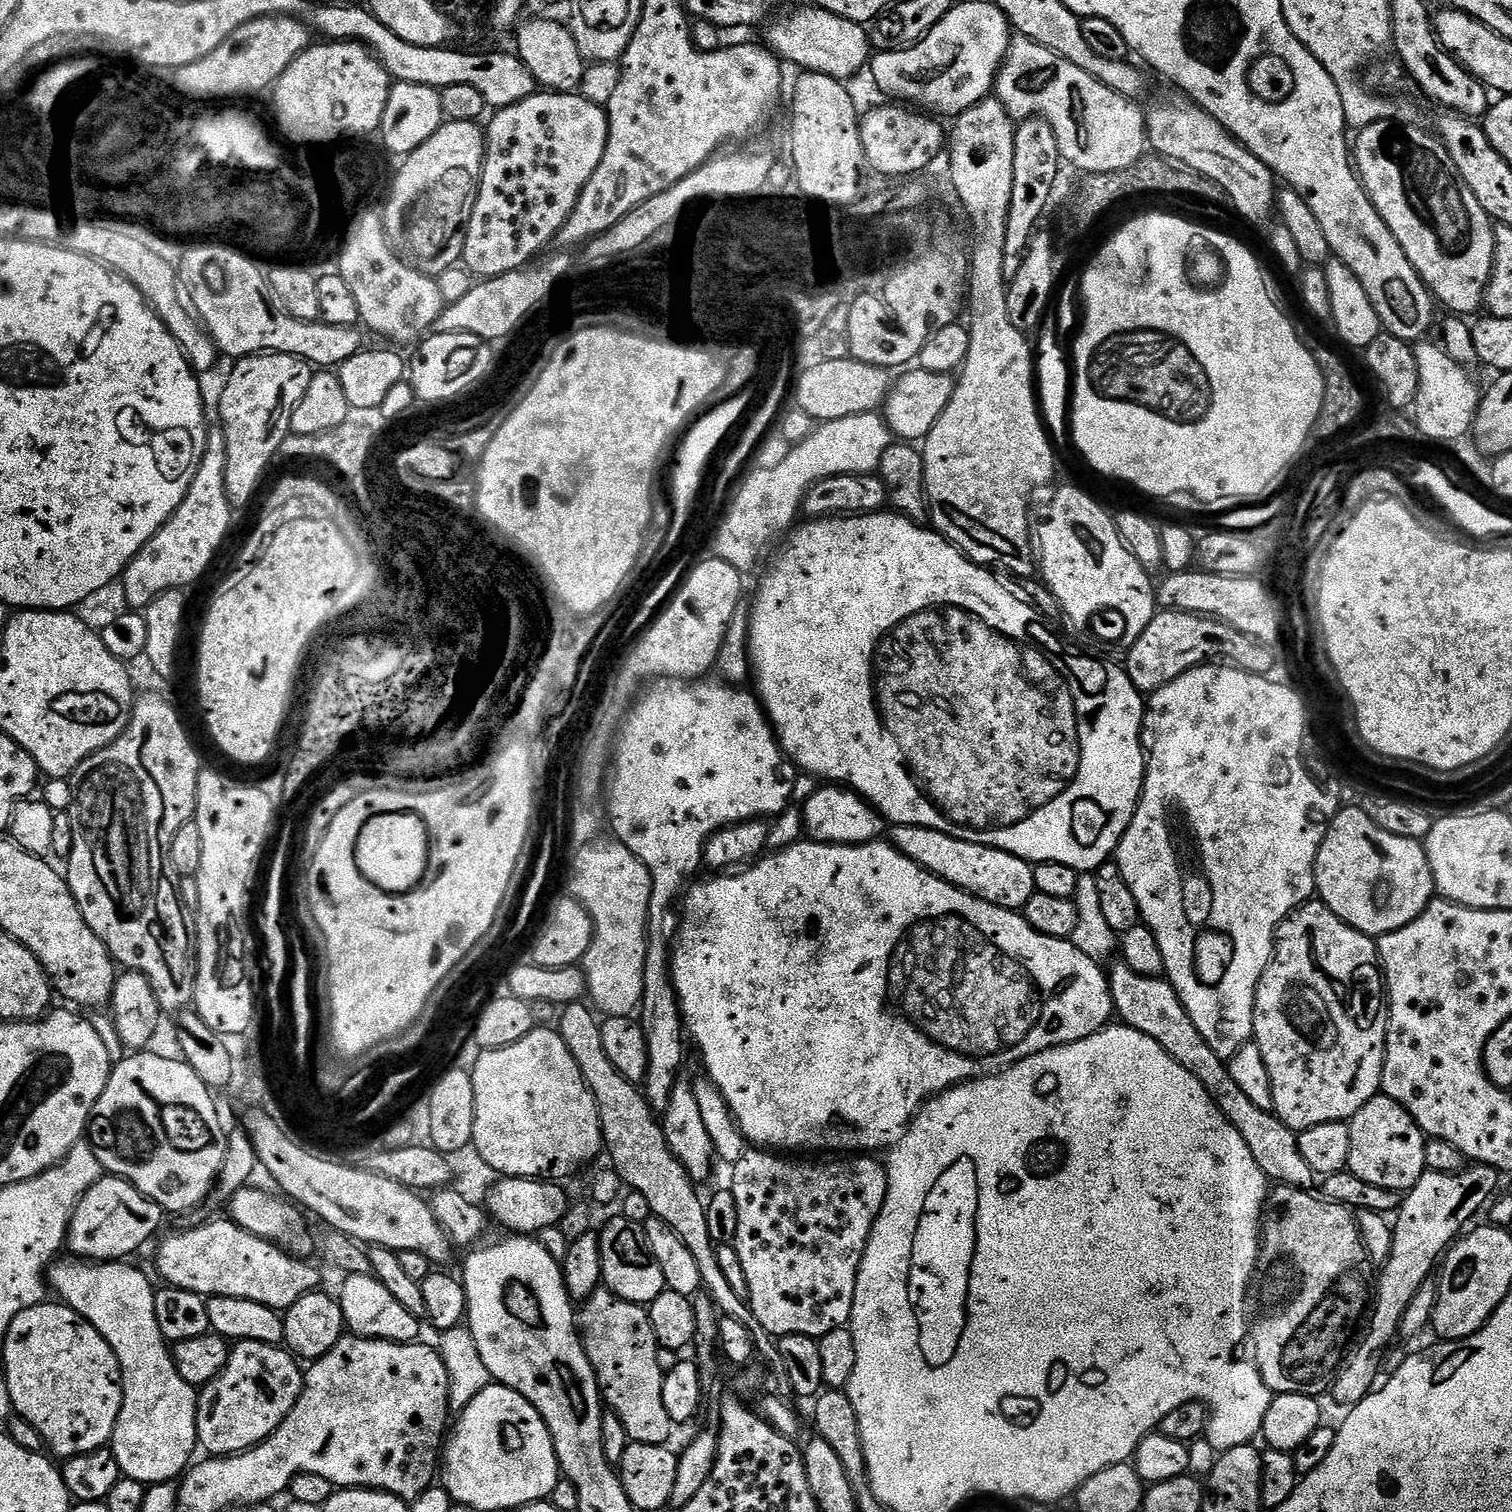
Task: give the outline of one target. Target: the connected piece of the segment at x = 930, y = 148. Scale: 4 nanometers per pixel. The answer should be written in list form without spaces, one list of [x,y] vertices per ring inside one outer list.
[[[884,102],[881,108],[865,111],[860,121],[860,137],[869,169],[880,176],[904,176],[900,178],[924,174],[935,162],[940,147],[946,144],[946,128],[939,123],[943,124],[923,111],[896,102]]]

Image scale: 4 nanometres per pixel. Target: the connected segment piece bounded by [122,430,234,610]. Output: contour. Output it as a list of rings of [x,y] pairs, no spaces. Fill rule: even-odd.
[[[212,430],[208,433],[208,447],[204,449],[204,457],[198,466],[198,474],[194,474],[194,482],[188,493],[184,495],[182,506],[178,506],[175,514],[160,527],[158,534],[154,534],[154,538],[150,538],[150,542],[146,542],[146,546],[128,563],[128,567],[124,570],[122,583],[129,609],[147,609],[148,605],[154,603],[163,592],[187,589],[187,584],[194,583],[211,566],[216,551],[223,546],[224,539],[227,538],[228,531],[232,528],[234,506],[228,501],[225,474],[226,442],[224,433],[220,430]]]

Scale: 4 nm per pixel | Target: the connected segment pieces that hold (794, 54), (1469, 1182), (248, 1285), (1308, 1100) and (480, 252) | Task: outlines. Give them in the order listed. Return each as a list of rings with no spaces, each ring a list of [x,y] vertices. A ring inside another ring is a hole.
[[[809,6],[809,8],[800,8],[792,17],[781,15],[781,20],[773,19],[767,25],[768,41],[767,47],[781,61],[789,60],[792,64],[797,64],[797,69],[806,72],[817,72],[823,76],[829,76],[841,82],[851,81],[851,76],[856,76],[860,71],[867,69],[870,64],[870,57],[873,55],[874,49],[870,43],[870,32],[863,24],[856,24],[852,20],[847,20],[841,16],[834,15],[824,8]]]
[[[1468,1166],[1464,1171],[1454,1174],[1438,1174],[1426,1170],[1403,1197],[1392,1224],[1390,1256],[1379,1269],[1374,1284],[1374,1305],[1366,1320],[1368,1333],[1361,1338],[1360,1349],[1353,1356],[1351,1353],[1347,1357],[1330,1389],[1330,1396],[1338,1403],[1347,1406],[1361,1404],[1368,1393],[1377,1387],[1376,1375],[1380,1368],[1382,1372],[1382,1361],[1390,1348],[1388,1343],[1397,1337],[1402,1314],[1406,1314],[1410,1298],[1418,1294],[1418,1286],[1422,1286],[1422,1282],[1433,1275],[1453,1241],[1469,1227],[1468,1220],[1474,1219],[1476,1211],[1480,1207],[1481,1211],[1497,1195],[1496,1187],[1500,1179],[1501,1173],[1487,1166]]]
[[[228,1218],[216,1220],[213,1224],[204,1224],[201,1228],[192,1228],[189,1232],[180,1232],[177,1236],[168,1236],[156,1252],[156,1268],[160,1271],[165,1285],[190,1290],[205,1298],[246,1298],[250,1302],[258,1302],[277,1310],[287,1310],[294,1306],[294,1302],[298,1302],[298,1298],[302,1298],[307,1292],[315,1291],[321,1285],[319,1272],[308,1263],[310,1262],[305,1259],[277,1248],[269,1240],[242,1230]]]
[[[1309,902],[1290,913],[1276,930],[1272,961],[1266,966],[1266,970],[1256,987],[1254,1026],[1252,1027],[1254,1042],[1262,1054],[1262,1062],[1266,1062],[1266,1074],[1270,1074],[1272,1112],[1275,1116],[1297,1134],[1310,1130],[1310,1126],[1322,1126],[1326,1122],[1351,1121],[1352,1116],[1358,1114],[1358,1110],[1362,1110],[1362,1106],[1366,1106],[1366,1102],[1370,1102],[1381,1091],[1384,1078],[1384,1051],[1386,1050],[1387,1033],[1386,985],[1380,966],[1377,941],[1364,932],[1358,931],[1357,928],[1351,928],[1349,924],[1339,920],[1323,902]]]
[[[540,90],[514,106],[499,109],[493,115],[496,117],[487,121],[484,168],[466,228],[462,257],[463,267],[473,277],[501,276],[531,265],[541,255],[539,252],[555,241],[560,228],[570,218],[586,182],[590,182],[590,174],[602,162],[608,141],[607,111],[580,95]]]

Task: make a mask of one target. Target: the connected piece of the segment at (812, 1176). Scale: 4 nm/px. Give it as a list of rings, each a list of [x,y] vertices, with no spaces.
[[[750,1148],[733,1164],[730,1190],[738,1209],[738,1230],[732,1245],[746,1274],[748,1305],[761,1331],[774,1338],[819,1338],[830,1334],[830,1330],[845,1327],[853,1319],[858,1270],[888,1189],[888,1169],[876,1159],[872,1154],[851,1158],[787,1158]]]

